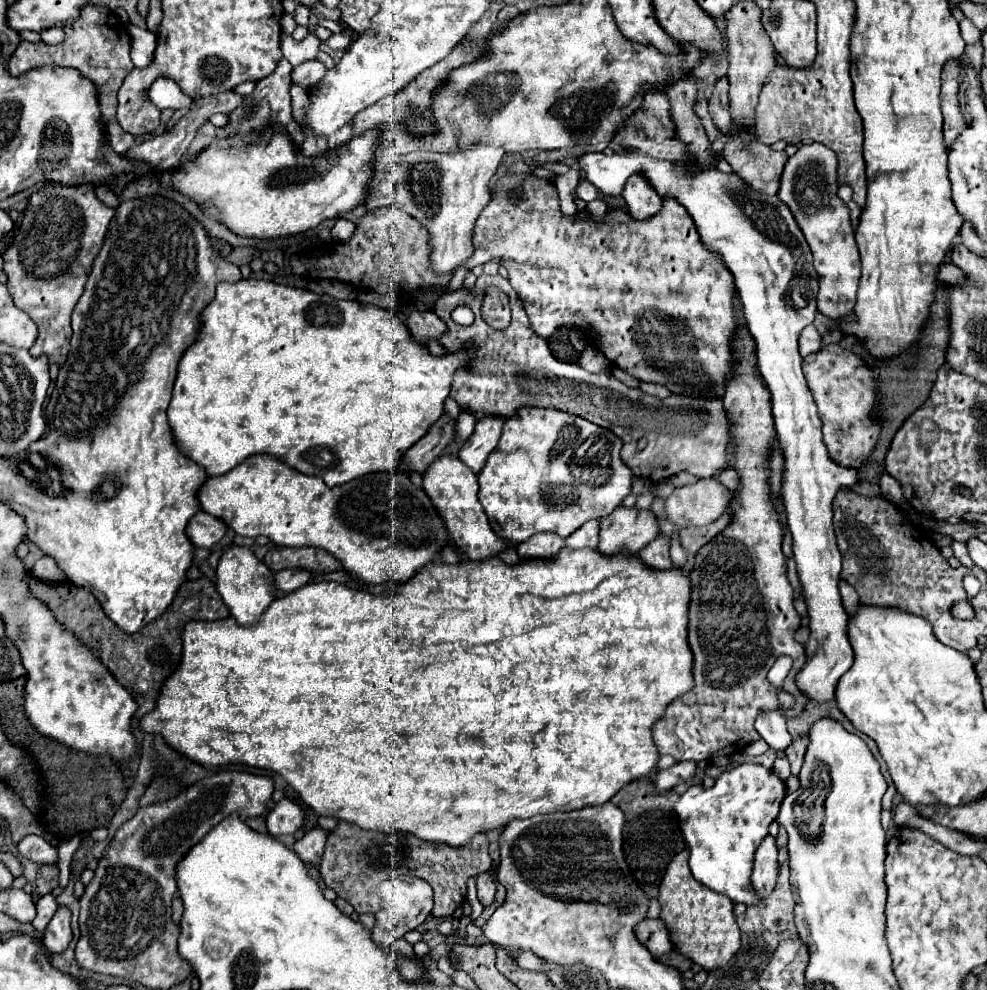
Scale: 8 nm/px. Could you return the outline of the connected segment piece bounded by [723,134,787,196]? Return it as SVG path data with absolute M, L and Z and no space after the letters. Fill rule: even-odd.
M731 134L725 144L723 158L751 188L769 196L777 196L781 174L787 162L785 152L775 152L769 146L761 146L761 142L753 144L753 148L745 152L745 148L741 148Z

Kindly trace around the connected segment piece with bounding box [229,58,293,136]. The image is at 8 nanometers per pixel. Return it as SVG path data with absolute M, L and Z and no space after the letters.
M283 58L275 72L271 72L269 76L265 76L263 80L257 82L257 88L251 96L245 98L245 104L241 104L241 108L237 108L237 112L229 114L229 124L231 124L231 134L239 134L239 136L247 136L251 132L259 132L263 130L269 122L279 122L283 126L287 126L287 122L291 120L291 96L289 96L289 88L291 88L291 70L293 66Z

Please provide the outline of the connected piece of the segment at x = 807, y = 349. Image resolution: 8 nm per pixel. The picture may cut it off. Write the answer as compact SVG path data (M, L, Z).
M809 324L807 328L803 328L801 336L799 336L799 348L801 348L801 356L809 356L817 350L821 350L821 334L817 332L817 328L813 324Z

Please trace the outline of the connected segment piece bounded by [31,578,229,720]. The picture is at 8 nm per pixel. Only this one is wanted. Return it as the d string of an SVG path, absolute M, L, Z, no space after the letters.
M35 578L35 580L31 580L31 590L33 590L33 594L37 594L39 600L43 600L51 608L51 612L57 616L57 620L61 624L67 624L65 628L71 628L85 644L101 650L103 664L109 670L113 670L113 676L125 688L129 688L129 692L133 692L137 704L139 704L139 710L135 714L139 720L145 714L155 710L157 698L159 698L159 692L161 692L165 680L181 664L181 652L183 652L181 650L181 632L183 632L185 624L191 620L209 620L209 616L213 616L213 620L223 620L229 616L229 610L225 608L219 592L215 590L215 586L209 578L187 580L181 586L181 590L177 592L177 598L171 604L171 608L165 614L161 614L161 618L157 618L153 624L145 626L137 634L121 632L105 616L105 612L101 610L101 606L97 604L97 600L91 592L85 592L83 588L77 588L69 582L47 584L47 582L39 582Z

